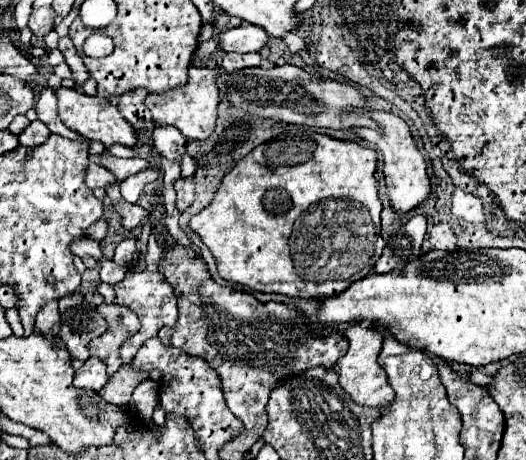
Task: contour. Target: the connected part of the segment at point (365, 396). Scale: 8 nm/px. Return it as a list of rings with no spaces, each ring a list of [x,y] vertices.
[[[354,323],[344,331],[344,337],[350,343],[350,349],[344,357],[338,361],[338,377],[340,377],[340,387],[352,397],[354,403],[358,405],[368,405],[368,407],[378,407],[378,405],[388,405],[394,399],[394,389],[388,383],[386,371],[378,363],[378,355],[382,351],[382,333],[370,329],[368,325]]]

